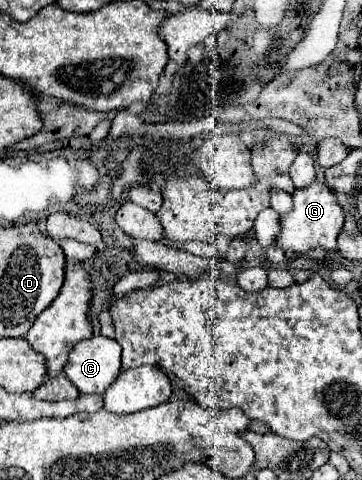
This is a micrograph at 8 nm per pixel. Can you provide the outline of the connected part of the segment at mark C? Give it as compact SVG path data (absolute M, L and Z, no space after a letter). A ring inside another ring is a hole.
M101 334L79 340L63 372L81 394L103 394L121 372L121 346Z

